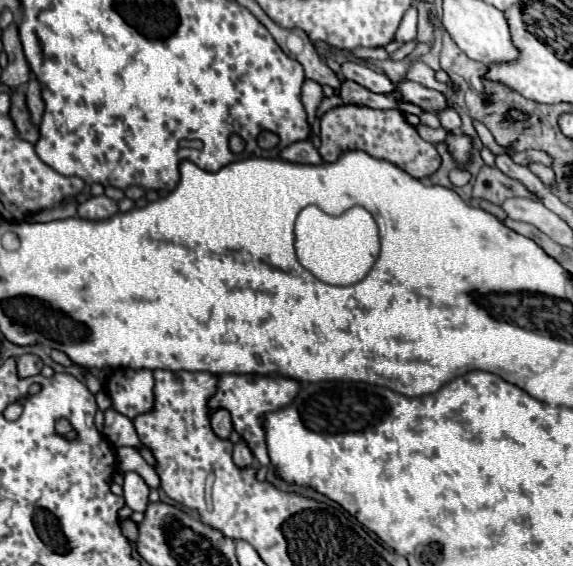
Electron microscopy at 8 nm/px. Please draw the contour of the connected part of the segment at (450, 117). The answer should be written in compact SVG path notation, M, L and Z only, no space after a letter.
M448 108L440 112L439 119L441 126L449 131L458 130L462 126L462 120L460 116L453 108Z

